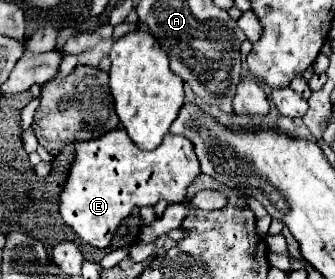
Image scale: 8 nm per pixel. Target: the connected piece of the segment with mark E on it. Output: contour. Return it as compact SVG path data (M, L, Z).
M116 128L96 140L78 142L76 160L70 168L68 182L60 194L60 216L86 244L96 246L96 248L106 248L112 240L114 230L132 212L134 206L154 206L162 198L172 204L184 202L188 186L192 184L192 180L196 180L198 174L200 174L200 164L196 160L192 142L186 136L166 134L164 142L158 148L146 152L146 150L136 148L136 144L132 144L124 128Z

